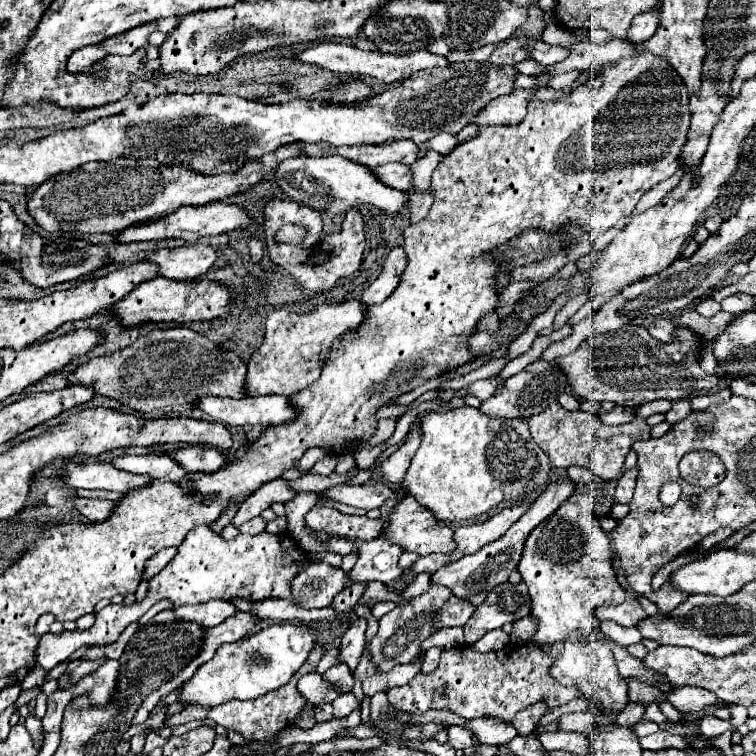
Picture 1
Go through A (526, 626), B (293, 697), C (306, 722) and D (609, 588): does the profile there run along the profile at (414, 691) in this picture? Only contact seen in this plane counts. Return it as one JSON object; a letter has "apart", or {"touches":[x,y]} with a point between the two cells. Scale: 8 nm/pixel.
{"A":{"touches":[518,642]},"B":"apart","C":"apart","D":{"touches":[538,646]}}

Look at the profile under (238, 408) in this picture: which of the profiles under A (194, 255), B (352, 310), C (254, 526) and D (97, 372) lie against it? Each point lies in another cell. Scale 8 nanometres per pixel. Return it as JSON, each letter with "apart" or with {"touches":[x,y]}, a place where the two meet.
{"A":"apart","B":{"touches":[266,394]},"C":"apart","D":{"touches":[215,396]}}

